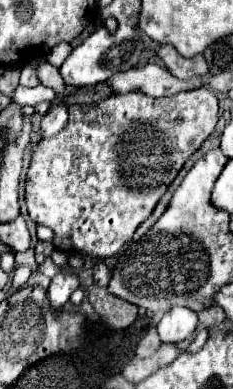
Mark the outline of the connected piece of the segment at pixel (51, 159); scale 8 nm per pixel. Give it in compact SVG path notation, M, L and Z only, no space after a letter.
M205 88L179 92L171 98L149 98L141 92L113 94L93 106L69 106L67 128L51 138L43 138L31 154L25 184L31 220L53 230L53 244L61 252L95 258L113 256L131 240L137 226L149 218L189 156L211 136L217 118L217 98Z

